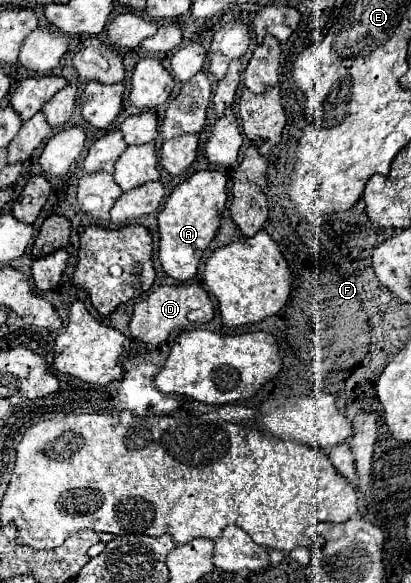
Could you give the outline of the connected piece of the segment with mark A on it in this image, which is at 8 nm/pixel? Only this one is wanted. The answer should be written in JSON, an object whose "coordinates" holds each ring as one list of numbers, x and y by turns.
{"coordinates":[[203,170,203,172,195,172,189,180,181,182,171,196,165,202,165,208,161,210,161,214,157,216,159,222,159,260,161,266,165,270,167,276,179,280,179,282,187,282,197,274,197,266,199,260,203,256,203,252,207,250,207,246,211,244,211,240,217,234,219,228,219,220,221,220,221,212,225,208,225,200,227,200,227,176,217,172,217,170]]}

